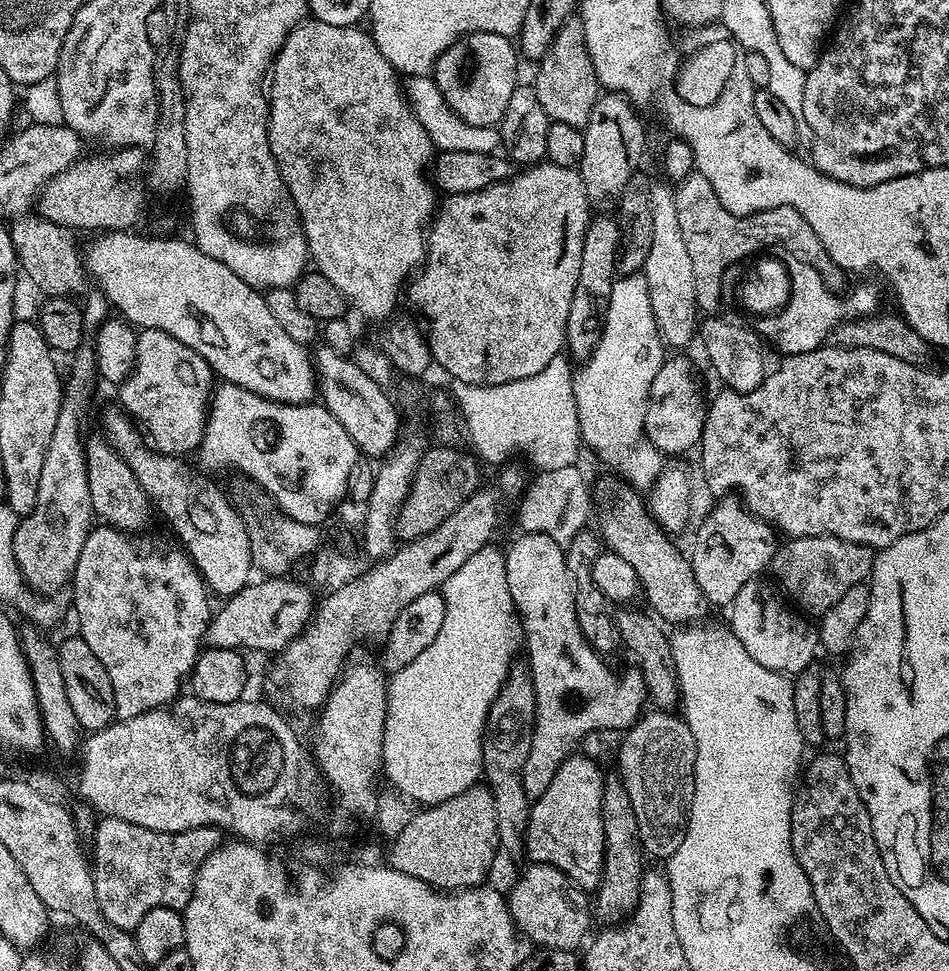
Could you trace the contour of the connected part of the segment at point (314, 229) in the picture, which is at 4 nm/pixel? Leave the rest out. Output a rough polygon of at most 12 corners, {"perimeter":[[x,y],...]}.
{"perimeter":[[308,18],[268,141],[366,319],[424,263],[432,140],[367,31]]}

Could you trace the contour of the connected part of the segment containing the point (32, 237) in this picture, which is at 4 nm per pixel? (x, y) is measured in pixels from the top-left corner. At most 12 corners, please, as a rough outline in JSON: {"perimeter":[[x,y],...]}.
{"perimeter":[[39,215],[10,224],[19,267],[45,297],[86,281],[74,232]]}

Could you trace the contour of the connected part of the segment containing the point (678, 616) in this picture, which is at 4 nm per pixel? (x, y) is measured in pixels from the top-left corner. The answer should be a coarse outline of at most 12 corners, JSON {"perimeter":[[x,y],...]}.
{"perimeter":[[608,474],[594,484],[603,545],[629,562],[663,623],[704,618],[691,561],[646,500]]}

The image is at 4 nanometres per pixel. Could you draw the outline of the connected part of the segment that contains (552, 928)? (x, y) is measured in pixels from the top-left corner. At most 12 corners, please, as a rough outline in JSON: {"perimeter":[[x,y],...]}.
{"perimeter":[[529,863],[506,896],[515,931],[579,949],[589,897],[555,863]]}

